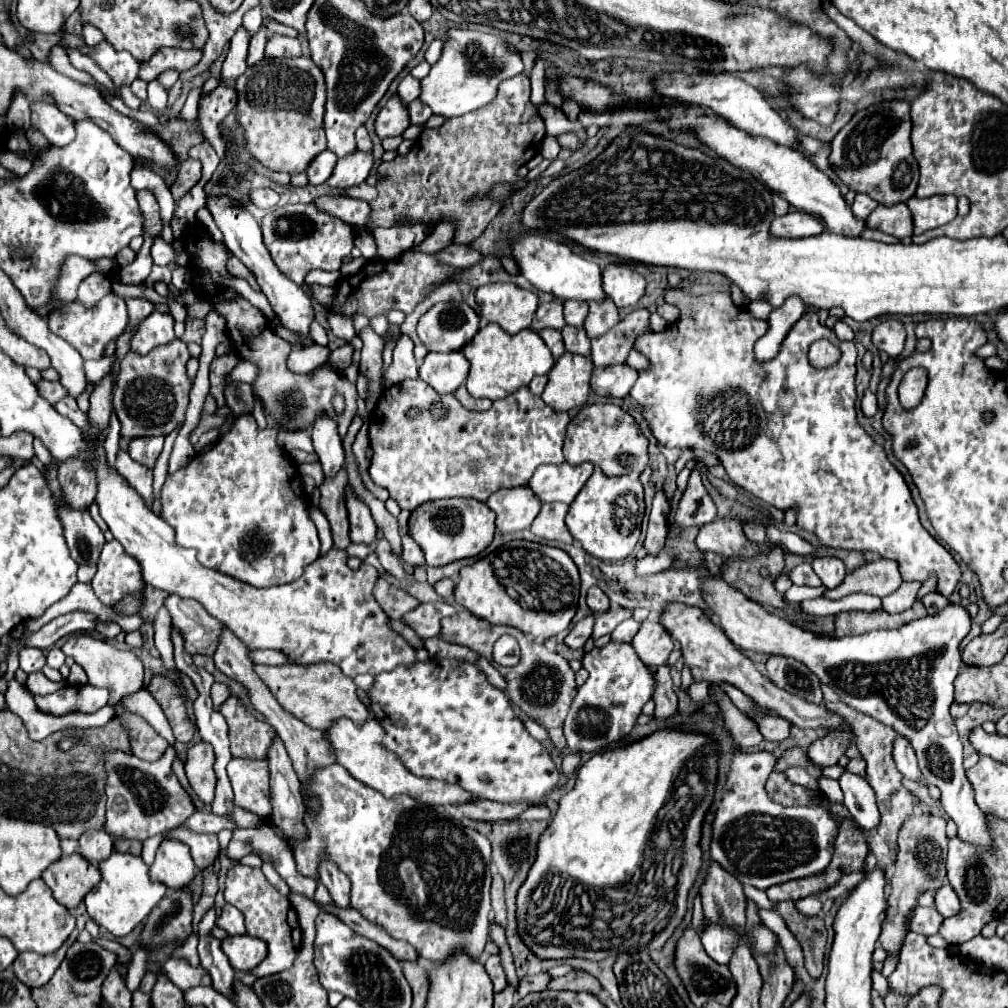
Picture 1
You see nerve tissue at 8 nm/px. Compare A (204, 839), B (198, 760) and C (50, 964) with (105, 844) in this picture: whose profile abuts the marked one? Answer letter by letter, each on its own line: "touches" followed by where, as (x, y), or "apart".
A: apart
B: apart
C: apart

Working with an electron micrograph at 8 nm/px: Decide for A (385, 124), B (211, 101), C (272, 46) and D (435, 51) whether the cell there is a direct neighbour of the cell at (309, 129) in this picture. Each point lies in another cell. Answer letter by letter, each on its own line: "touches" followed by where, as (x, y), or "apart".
A: apart
B: touches (237, 97)
C: touches (283, 57)
D: apart

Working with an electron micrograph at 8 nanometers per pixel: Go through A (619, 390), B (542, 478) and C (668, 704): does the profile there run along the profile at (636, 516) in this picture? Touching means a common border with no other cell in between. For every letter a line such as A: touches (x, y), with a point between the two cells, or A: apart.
A: apart
B: touches (582, 486)
C: apart

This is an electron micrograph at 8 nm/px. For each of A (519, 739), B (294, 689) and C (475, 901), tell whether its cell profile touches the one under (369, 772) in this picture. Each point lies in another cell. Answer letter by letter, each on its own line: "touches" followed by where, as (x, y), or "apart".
A: touches (410, 770)
B: touches (347, 718)
C: touches (383, 794)

